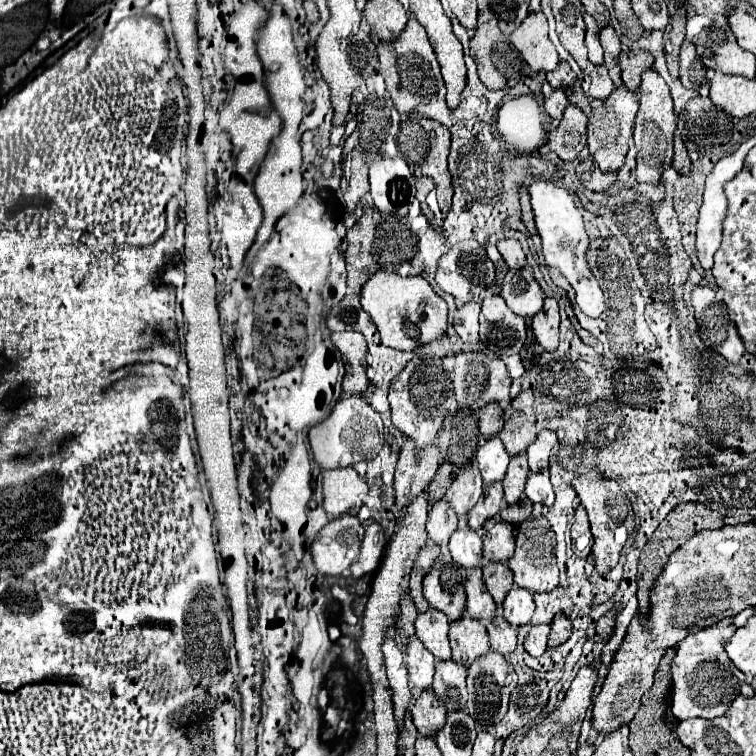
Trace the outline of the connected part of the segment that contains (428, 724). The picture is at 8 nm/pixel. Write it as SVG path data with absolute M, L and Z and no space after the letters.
M427 688L415 698L415 702L411 706L411 716L413 716L413 722L419 730L419 734L421 736L431 736L433 732L443 728L445 706L435 696L435 692L431 688Z

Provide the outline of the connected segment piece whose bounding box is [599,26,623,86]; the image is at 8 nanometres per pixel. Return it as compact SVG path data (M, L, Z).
M605 26L601 28L599 32L599 42L605 50L605 66L609 70L609 76L611 80L615 82L615 86L621 86L621 74L619 74L619 52L621 52L621 46L619 46L619 36L615 34L613 26Z

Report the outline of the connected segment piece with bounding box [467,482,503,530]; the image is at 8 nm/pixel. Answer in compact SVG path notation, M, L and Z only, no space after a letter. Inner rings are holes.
M501 482L485 486L479 502L467 514L469 526L473 530L479 530L487 518L499 518L501 506L503 506L503 486L501 486Z

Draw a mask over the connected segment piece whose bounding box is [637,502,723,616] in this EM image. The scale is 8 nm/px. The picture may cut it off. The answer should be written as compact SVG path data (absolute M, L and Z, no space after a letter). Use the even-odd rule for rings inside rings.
M687 502L687 504L679 504L675 510L671 510L667 514L667 518L659 524L659 528L653 532L653 536L647 540L641 558L639 558L639 572L637 572L637 598L639 598L639 614L647 616L647 606L649 606L649 592L651 592L651 584L655 580L655 576L659 576L659 570L663 570L663 562L667 562L667 556L677 550L683 542L687 542L691 536L695 536L695 532L699 530L707 530L707 528L715 528L715 520L723 520L717 512L709 510L707 506L699 504L699 502Z

